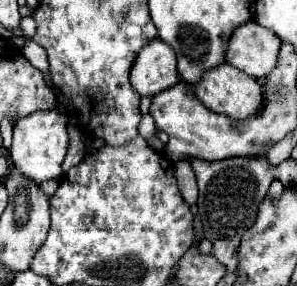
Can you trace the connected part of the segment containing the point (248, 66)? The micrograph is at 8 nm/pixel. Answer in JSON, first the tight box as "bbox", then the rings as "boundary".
{"bbox":[225,19,281,77],"boundary":[[[249,19],[231,33],[225,61],[251,77],[265,77],[277,61],[279,47],[281,41],[277,41],[275,33]]]}

